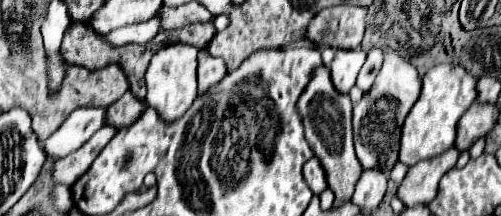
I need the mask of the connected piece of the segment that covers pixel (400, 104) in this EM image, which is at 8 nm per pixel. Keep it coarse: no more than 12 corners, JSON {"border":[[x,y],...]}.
{"border":[[385,50],[373,88],[353,106],[363,170],[397,164],[401,126],[421,78]]}

